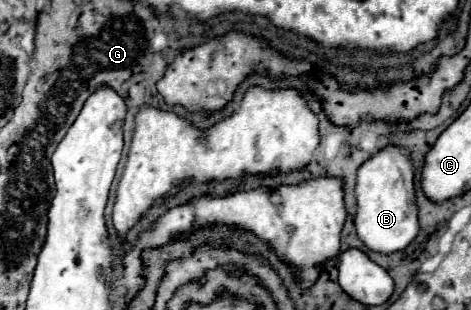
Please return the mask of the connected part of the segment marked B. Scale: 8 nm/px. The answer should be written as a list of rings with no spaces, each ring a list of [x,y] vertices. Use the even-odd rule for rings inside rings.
[[[387,145],[375,155],[371,155],[357,171],[357,215],[355,215],[355,229],[359,239],[371,249],[379,253],[395,253],[405,249],[419,233],[419,209],[415,201],[415,181],[413,181],[413,159],[409,159],[409,151],[399,145]]]

